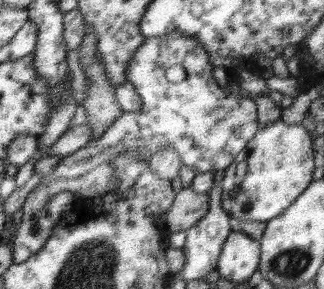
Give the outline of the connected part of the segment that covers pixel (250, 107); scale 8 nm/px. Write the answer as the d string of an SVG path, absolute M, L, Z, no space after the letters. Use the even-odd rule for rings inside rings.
M173 32L162 37L144 38L144 43L138 48L126 67L127 81L130 81L136 92L141 96L142 106L134 112L123 112L97 141L90 141L84 148L64 157L43 181L54 179L74 179L90 172L95 166L112 162L121 154L129 154L149 160L159 150L166 147L175 148L180 155L183 166L191 166L197 173L225 170L234 162L234 157L246 148L248 141L258 132L257 104L253 96L238 95L239 88L233 91L222 89L212 76L213 67L204 45L198 43L186 34ZM170 66L182 66L186 77L180 82L170 82L166 79L166 69Z

